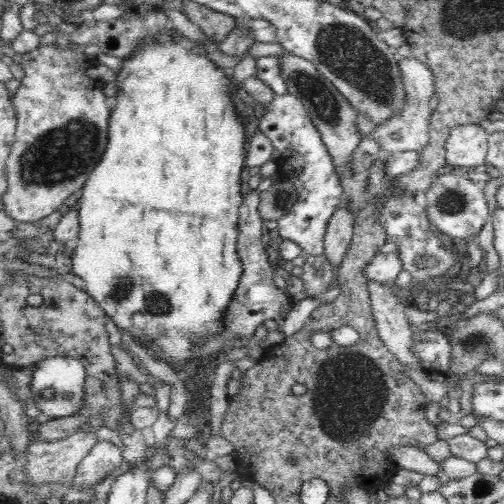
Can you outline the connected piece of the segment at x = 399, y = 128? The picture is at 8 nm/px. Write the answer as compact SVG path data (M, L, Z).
M413 55L410 58L403 58L399 62L399 69L401 70L406 98L408 98L406 110L398 112L389 121L378 125L368 135L380 142L382 149L388 154L406 150L415 150L421 153L422 149L429 143L429 122L433 111L428 107L428 103L432 94L435 94L434 75L425 63L420 62Z

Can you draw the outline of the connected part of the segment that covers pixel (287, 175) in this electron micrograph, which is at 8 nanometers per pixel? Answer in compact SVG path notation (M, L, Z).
M288 92L282 95L274 94L272 102L266 108L266 114L259 122L259 130L273 142L279 180L289 180L297 192L292 212L278 220L275 235L296 242L306 255L324 254L323 240L328 220L342 204L343 186L319 130L305 107Z

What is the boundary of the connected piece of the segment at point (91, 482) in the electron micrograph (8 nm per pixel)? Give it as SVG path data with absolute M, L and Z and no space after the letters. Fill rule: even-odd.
M112 442L97 443L90 453L80 461L70 485L76 489L89 489L101 483L123 461L123 452Z

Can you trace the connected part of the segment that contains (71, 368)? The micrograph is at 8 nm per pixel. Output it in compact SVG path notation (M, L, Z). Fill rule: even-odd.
M53 356L42 360L37 365L27 391L32 391L32 395L36 395L44 388L52 388L57 393L55 398L36 400L36 405L40 407L42 414L50 419L72 416L78 414L82 410L84 402L88 401L88 397L84 396L86 378L85 367L74 357Z

